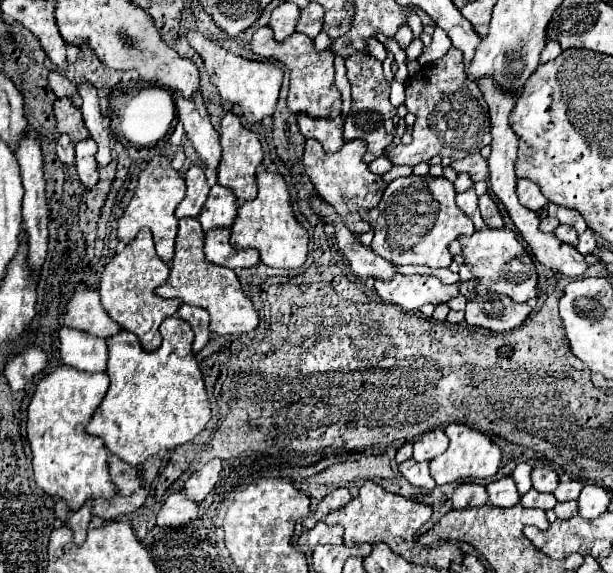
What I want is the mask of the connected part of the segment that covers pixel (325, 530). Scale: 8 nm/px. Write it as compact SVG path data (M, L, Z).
M320 521L314 529L306 529L300 539L298 539L298 545L310 545L310 547L316 547L316 545L340 545L342 543L342 531L344 527L342 525L334 525L334 527L328 527L324 521Z

